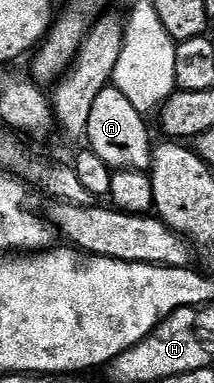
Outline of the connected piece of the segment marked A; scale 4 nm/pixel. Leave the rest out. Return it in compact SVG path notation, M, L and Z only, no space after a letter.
M118 85L106 86L93 103L93 112L89 112L89 124L85 135L85 142L91 145L91 150L104 162L116 170L150 171L153 141L147 131L148 119L139 111L139 107L129 104L125 92L121 92Z

